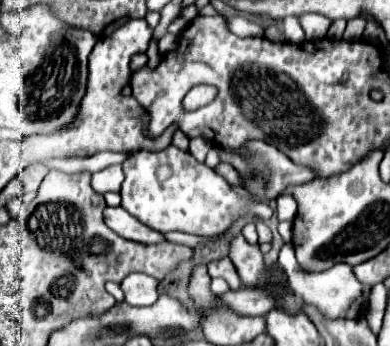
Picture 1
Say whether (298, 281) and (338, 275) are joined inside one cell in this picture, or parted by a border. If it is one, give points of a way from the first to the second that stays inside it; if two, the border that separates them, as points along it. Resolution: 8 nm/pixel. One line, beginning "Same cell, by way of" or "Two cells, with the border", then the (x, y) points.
Same cell, by way of (318, 283)

